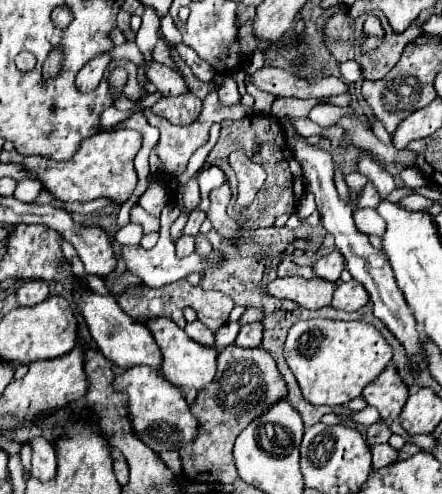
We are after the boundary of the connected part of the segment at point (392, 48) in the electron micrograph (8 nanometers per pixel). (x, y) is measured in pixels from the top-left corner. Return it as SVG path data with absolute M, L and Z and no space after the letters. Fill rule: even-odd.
M413 21L407 31L393 33L391 27L385 27L385 43L371 55L363 55L363 77L365 79L381 79L401 57L401 51L407 43L421 35L421 25Z

